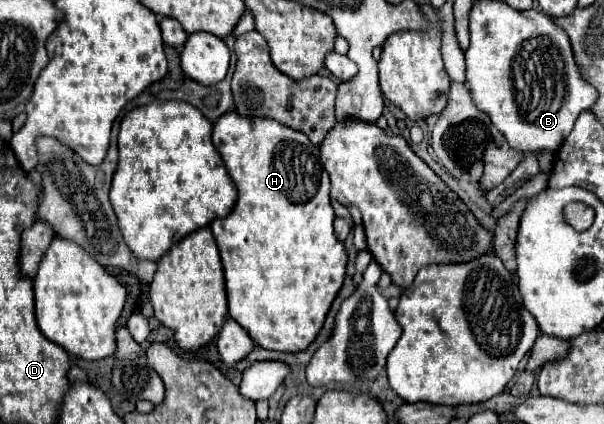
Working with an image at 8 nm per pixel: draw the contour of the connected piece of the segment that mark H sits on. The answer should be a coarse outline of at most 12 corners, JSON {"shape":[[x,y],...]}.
{"shape":[[224,113],[228,315],[302,351],[346,273],[302,131]]}

